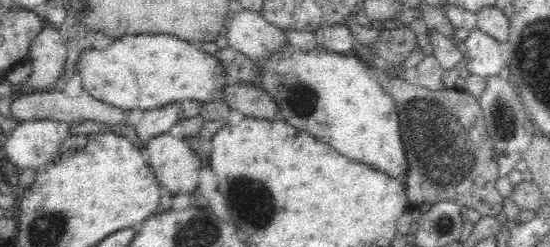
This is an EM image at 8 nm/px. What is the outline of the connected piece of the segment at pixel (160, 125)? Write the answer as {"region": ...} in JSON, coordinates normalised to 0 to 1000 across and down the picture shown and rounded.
{"region":[[[322,413],[264,449],[258,482],[244,506],[249,559],[264,579],[285,543],[305,534],[311,510],[325,494],[327,482],[327,425]]]}

